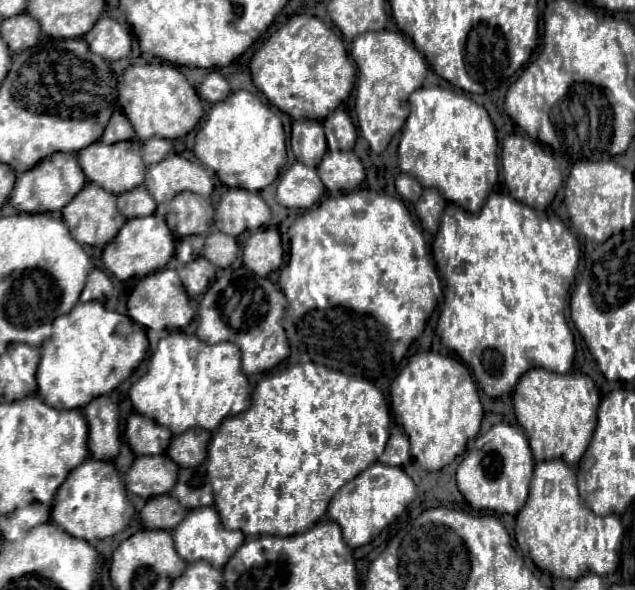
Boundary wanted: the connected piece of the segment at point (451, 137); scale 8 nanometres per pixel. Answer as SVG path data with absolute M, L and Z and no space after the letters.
M421 87L413 91L409 97L409 107L411 113L407 117L399 143L401 171L413 175L423 187L439 189L447 201L457 203L465 211L479 211L479 207L483 207L485 203L489 189L497 181L497 137L487 111L473 99L441 87Z

